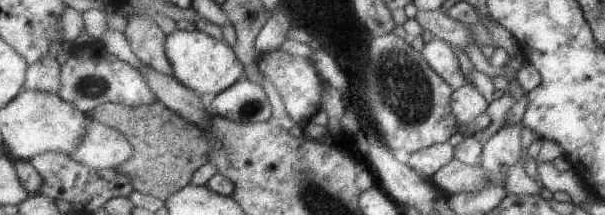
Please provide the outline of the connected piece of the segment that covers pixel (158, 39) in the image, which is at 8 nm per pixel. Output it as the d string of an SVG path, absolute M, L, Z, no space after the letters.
M133 16L129 18L125 35L133 51L147 66L168 76L174 75L174 69L166 50L167 34L161 26L147 16Z

